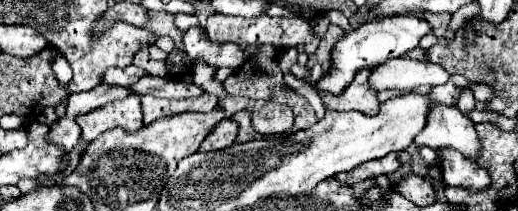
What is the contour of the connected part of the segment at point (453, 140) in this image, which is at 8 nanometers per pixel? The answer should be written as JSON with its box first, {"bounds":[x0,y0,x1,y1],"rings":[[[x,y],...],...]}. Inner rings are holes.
{"bounds":[414,107,480,159],"rings":[[[434,107],[434,115],[430,115],[430,123],[414,141],[416,151],[422,147],[432,149],[456,149],[468,159],[478,159],[480,155],[480,139],[474,129],[474,121],[462,115],[456,107]]]}

